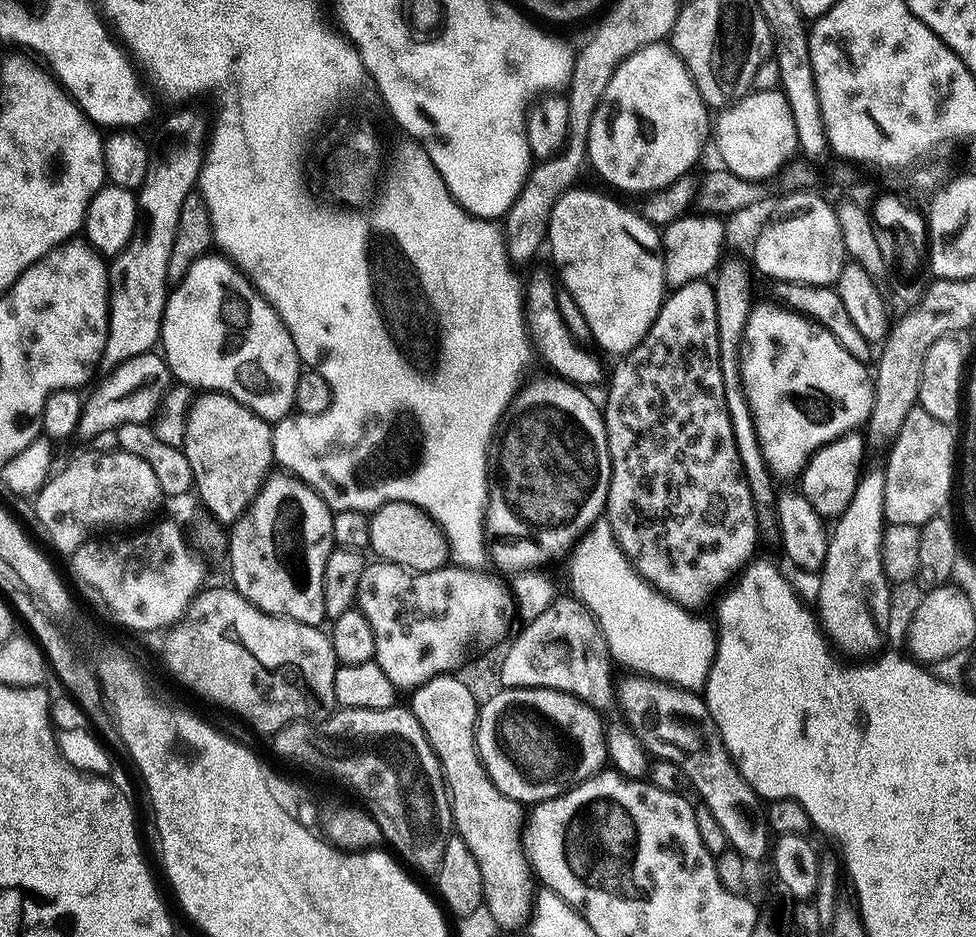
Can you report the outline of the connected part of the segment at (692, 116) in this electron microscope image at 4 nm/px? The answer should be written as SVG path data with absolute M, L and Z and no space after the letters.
M661 42L651 44L650 46L638 50L618 66L614 72L614 78L610 78L610 86L606 86L606 94L602 94L598 110L594 110L594 118L590 122L590 134L588 135L588 158L587 163L592 164L592 168L609 184L612 188L617 188L620 192L629 192L632 196L647 197L649 194L655 194L669 188L680 176L687 176L693 171L692 167L696 164L696 159L700 156L700 151L704 148L704 139L710 136L710 109L705 104L703 98L698 94L694 86L691 74L688 73L688 67L682 62L682 58L667 43Z

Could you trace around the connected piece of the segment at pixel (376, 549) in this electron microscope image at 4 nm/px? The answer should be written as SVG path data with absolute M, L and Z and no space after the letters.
M388 502L371 513L370 542L368 548L373 557L385 564L401 564L414 572L433 572L449 563L448 540L444 531L418 506L406 502Z

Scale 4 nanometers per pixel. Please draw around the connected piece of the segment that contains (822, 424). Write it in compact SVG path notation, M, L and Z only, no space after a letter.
M768 304L755 307L750 312L740 353L741 382L764 461L773 477L799 477L808 459L823 444L867 425L872 412L874 380L869 369L867 372L864 368L867 368L865 361L854 358L854 354L841 346L834 334L799 313L782 306L771 308Z

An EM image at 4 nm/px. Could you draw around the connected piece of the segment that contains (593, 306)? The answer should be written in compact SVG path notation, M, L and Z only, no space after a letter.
M580 187L569 188L558 202L554 202L546 248L552 251L559 283L573 295L574 302L581 308L587 331L596 339L597 346L608 352L626 354L634 350L642 338L646 338L654 318L658 318L658 310L664 304L666 285L662 236L657 225L644 219L639 211L631 212L600 192Z

